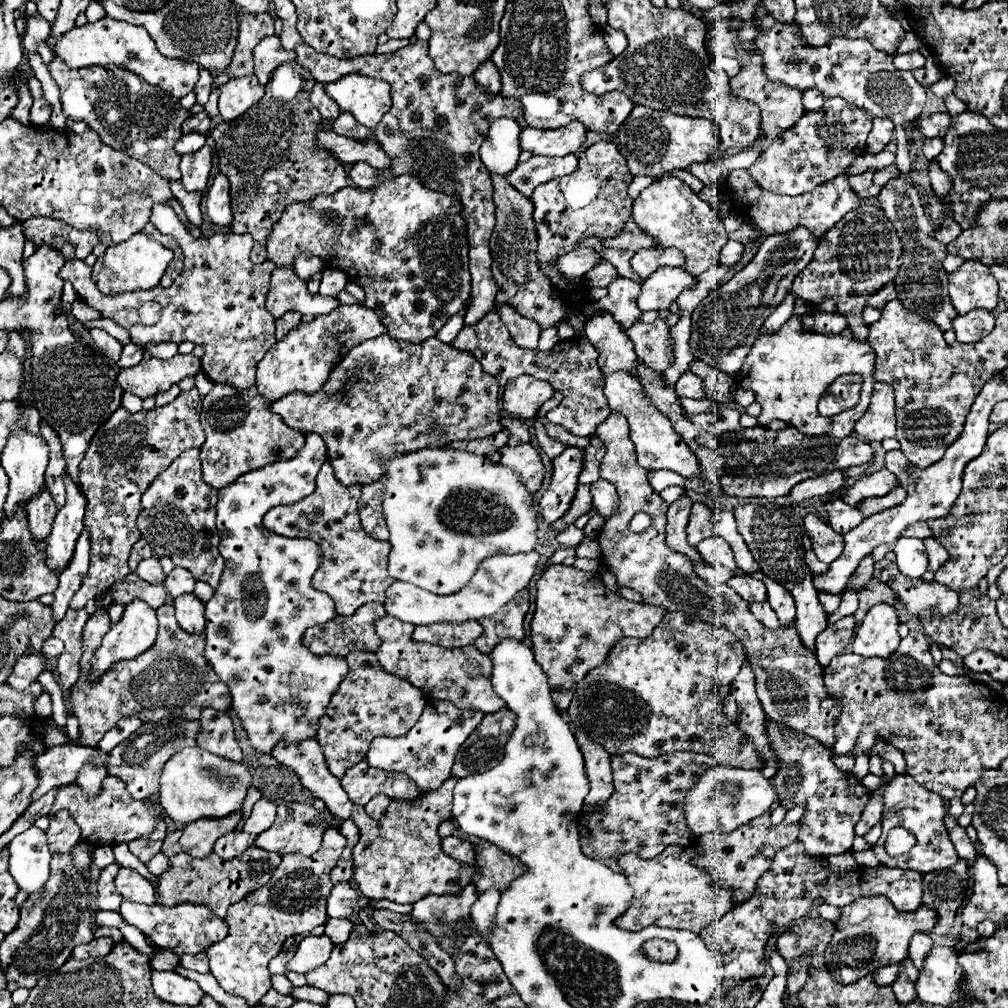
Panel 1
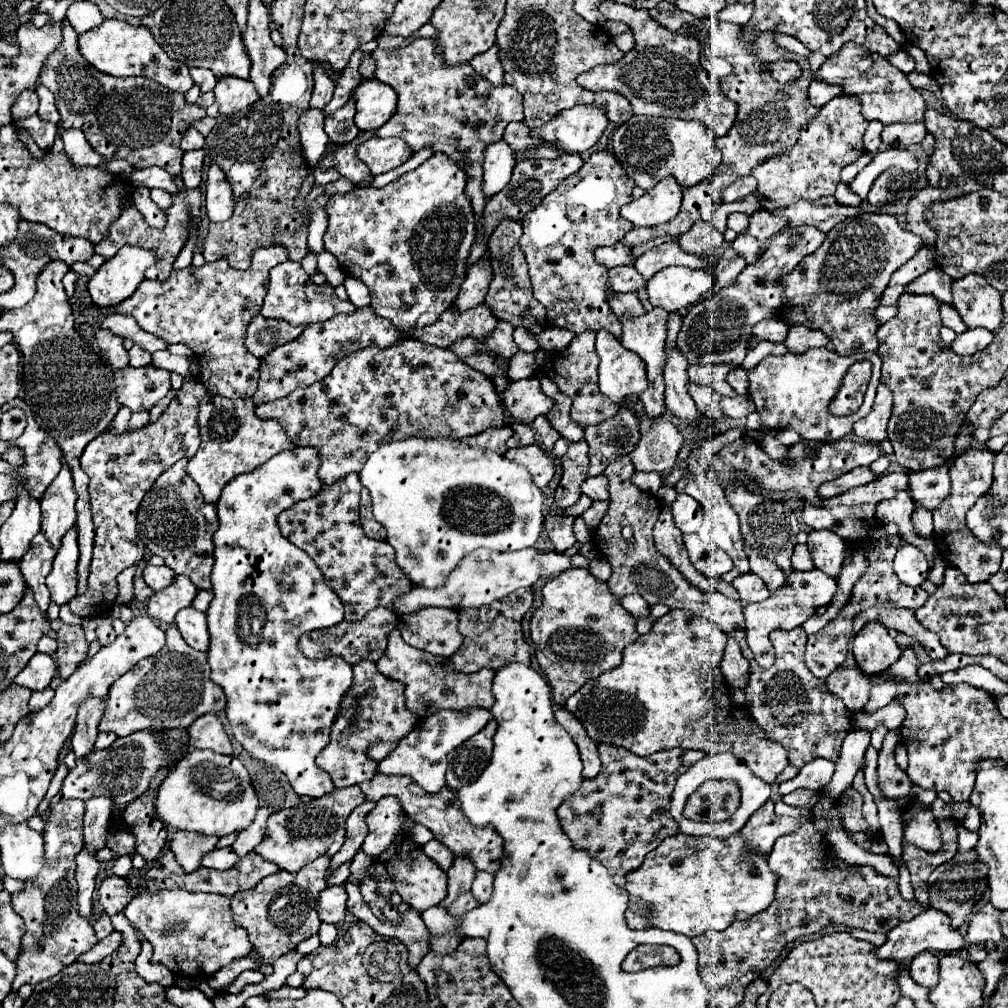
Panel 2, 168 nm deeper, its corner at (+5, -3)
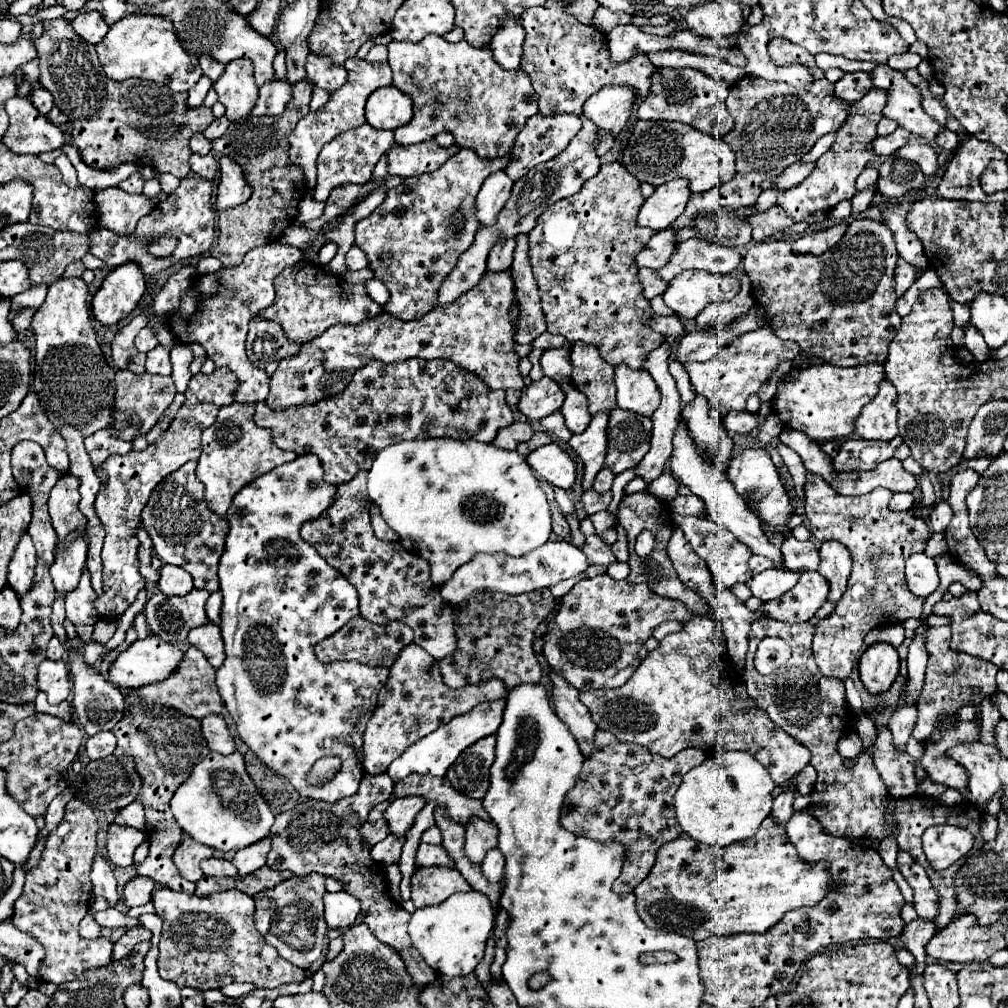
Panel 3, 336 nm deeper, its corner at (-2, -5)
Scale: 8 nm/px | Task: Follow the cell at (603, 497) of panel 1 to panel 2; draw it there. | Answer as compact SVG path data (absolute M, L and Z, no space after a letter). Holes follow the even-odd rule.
M602 474L596 478L586 478L582 484L582 492L592 500L610 500L608 480Z

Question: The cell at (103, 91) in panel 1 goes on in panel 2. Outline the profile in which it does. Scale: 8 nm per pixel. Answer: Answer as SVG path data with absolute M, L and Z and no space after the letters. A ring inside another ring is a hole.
M64 24L62 28L64 40L56 52L46 60L42 72L40 72L40 82L48 90L52 90L56 98L58 112L62 116L60 124L62 128L80 128L86 134L88 144L104 158L122 158L130 162L134 168L148 168L148 166L160 166L168 174L178 176L180 174L180 160L182 160L182 150L180 150L180 140L188 126L194 120L200 120L206 116L206 110L200 106L188 106L184 102L184 94L172 92L164 88L162 84L156 84L154 80L148 78L112 78L108 74L98 72L92 68L78 52L78 34L70 24Z

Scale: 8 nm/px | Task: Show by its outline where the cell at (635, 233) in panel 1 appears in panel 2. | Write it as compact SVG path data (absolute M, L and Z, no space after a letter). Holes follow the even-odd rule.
M716 22L710 34L708 50L728 60L734 68L732 74L724 78L722 92L738 104L738 118L732 130L728 132L728 136L722 136L716 140L718 148L722 150L722 164L720 168L716 168L716 172L712 172L712 176L708 176L708 180L704 180L704 184L696 184L684 190L682 210L678 212L676 218L654 228L638 228L638 226L632 228L622 240L622 244L628 244L630 248L642 242L650 242L660 236L678 236L686 232L698 220L710 222L714 216L712 204L716 206L720 204L722 190L730 182L734 182L736 176L748 174L756 164L764 162L766 158L786 152L798 140L800 126L808 124L818 114L818 108L810 106L806 100L806 90L808 90L808 84L812 82L812 72L810 72L806 58L798 58L798 62L802 62L802 76L796 82L780 84L778 80L772 78L772 72L769 70L770 63L786 56L788 52L774 44L774 38L770 32L762 32L762 36L754 40L754 48L752 48L752 44L744 40L742 26L734 22Z

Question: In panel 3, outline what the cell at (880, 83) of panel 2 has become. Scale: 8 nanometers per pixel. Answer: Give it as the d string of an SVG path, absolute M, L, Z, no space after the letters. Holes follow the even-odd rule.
M879 64L871 74L875 88L889 90L889 100L883 110L885 118L897 120L901 128L921 138L935 140L939 136L943 126L921 108L919 88L909 84L899 70L891 70L887 64Z

